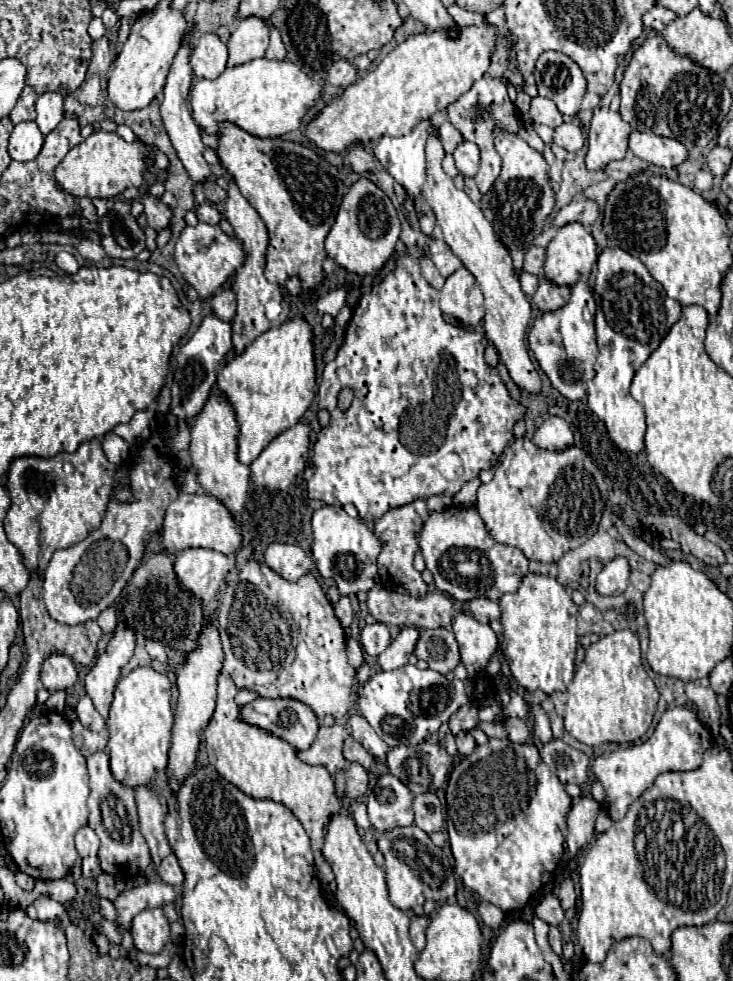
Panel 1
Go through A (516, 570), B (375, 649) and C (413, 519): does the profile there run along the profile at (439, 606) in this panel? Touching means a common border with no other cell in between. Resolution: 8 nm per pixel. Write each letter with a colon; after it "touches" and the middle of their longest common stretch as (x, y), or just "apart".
A: touches (445, 592)
B: touches (383, 624)
C: touches (402, 592)

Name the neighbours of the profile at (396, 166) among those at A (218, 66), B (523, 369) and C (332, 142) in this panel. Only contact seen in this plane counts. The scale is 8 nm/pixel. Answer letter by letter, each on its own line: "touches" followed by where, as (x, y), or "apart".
A: apart
B: touches (425, 164)
C: touches (401, 135)

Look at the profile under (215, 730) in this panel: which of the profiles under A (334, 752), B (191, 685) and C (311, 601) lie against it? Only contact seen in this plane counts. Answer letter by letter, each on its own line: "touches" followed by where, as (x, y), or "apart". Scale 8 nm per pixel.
A: touches (313, 764)
B: touches (213, 711)
C: touches (231, 679)

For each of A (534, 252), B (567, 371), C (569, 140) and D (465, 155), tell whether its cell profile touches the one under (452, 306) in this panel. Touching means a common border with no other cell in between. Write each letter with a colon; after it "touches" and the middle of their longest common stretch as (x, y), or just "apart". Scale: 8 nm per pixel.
A: apart
B: apart
C: apart
D: apart

